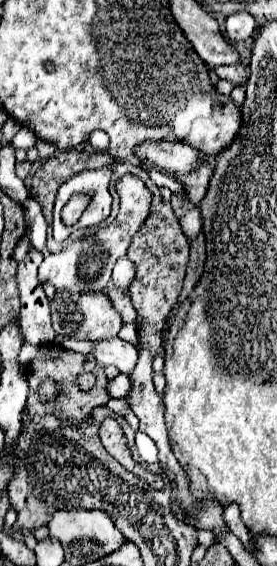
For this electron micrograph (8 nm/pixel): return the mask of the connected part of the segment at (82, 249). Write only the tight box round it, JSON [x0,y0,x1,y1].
[38,173,152,291]

